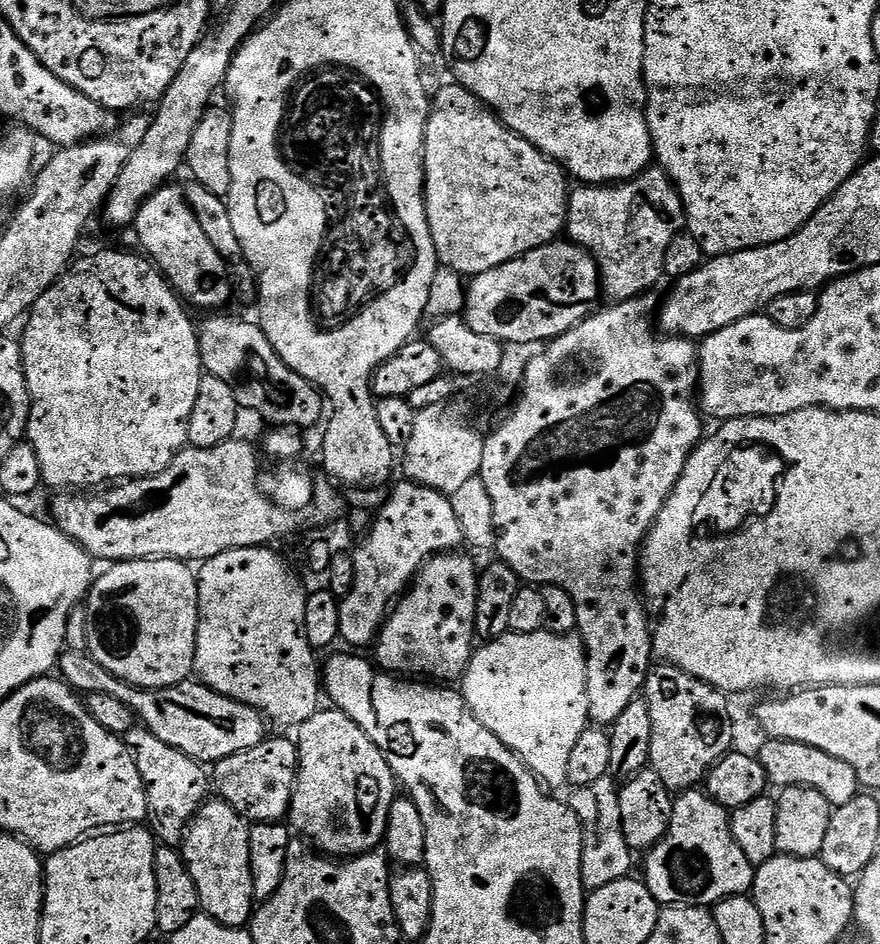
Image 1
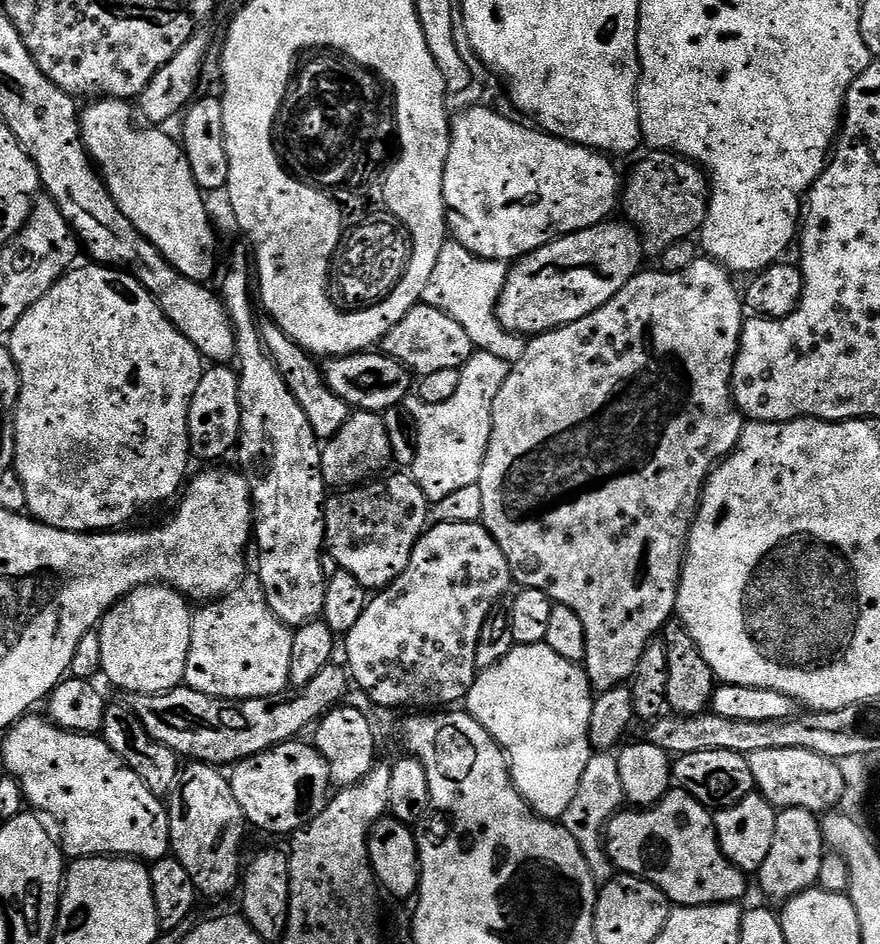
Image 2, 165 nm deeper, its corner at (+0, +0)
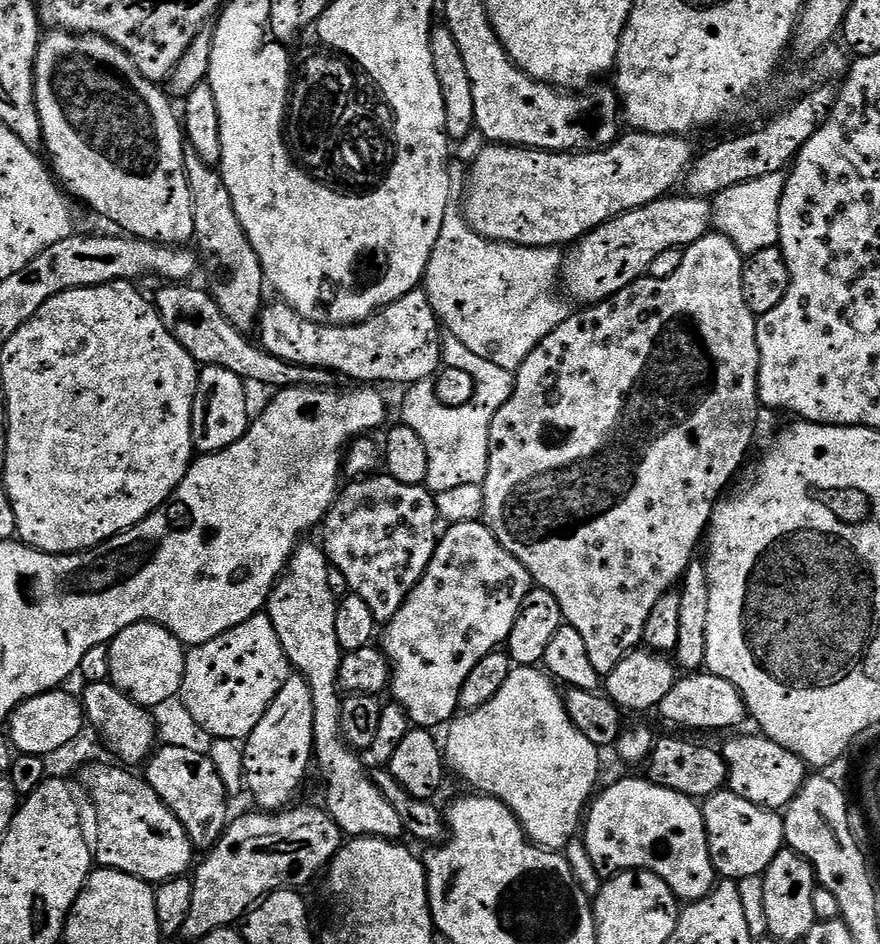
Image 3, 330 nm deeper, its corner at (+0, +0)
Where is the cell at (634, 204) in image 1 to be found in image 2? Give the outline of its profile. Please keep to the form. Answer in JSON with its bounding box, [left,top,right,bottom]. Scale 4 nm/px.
[622,150,710,254]

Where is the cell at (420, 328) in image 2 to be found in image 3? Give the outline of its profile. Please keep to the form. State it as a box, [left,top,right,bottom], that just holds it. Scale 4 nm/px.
[258,290,442,386]

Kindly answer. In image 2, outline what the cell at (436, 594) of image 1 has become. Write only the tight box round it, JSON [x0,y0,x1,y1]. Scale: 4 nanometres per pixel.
[342,523,513,710]

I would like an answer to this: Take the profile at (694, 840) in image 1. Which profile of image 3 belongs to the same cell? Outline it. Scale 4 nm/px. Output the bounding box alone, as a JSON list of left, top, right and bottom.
[582,778,718,902]

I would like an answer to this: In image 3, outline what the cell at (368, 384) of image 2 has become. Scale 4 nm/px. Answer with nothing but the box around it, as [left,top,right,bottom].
[154,284,333,389]

